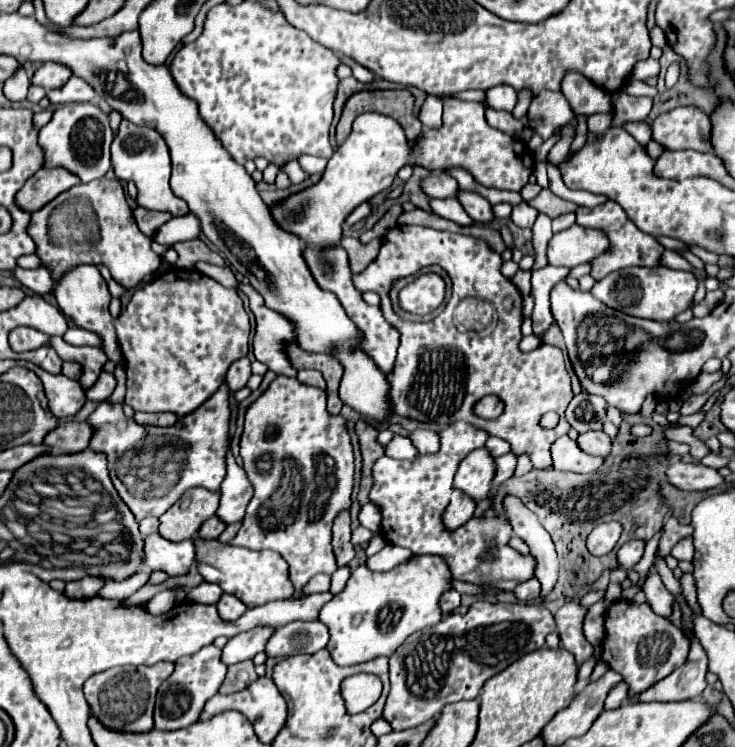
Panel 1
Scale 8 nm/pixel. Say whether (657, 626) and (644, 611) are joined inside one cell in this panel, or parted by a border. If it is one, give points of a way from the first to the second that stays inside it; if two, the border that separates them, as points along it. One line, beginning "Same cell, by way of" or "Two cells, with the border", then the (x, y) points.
Same cell, by way of (654, 618)

